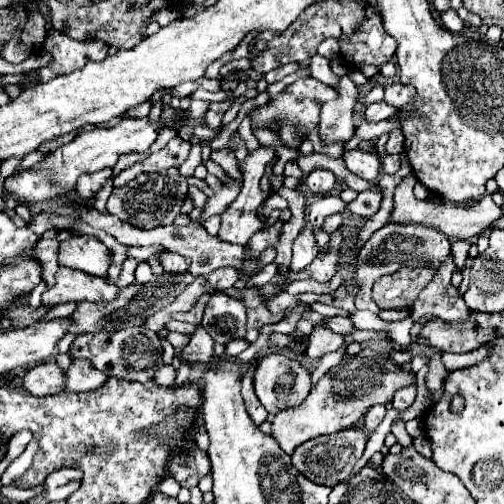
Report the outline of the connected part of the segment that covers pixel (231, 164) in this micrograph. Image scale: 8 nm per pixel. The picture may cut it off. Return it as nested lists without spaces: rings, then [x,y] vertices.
[[[225,148],[210,154],[210,159],[221,166],[228,174],[238,181],[243,181],[242,172],[238,166],[238,160],[229,148]]]

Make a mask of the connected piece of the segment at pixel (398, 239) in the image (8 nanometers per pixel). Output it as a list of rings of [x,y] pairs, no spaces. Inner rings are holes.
[[[387,223],[385,227],[375,231],[359,251],[357,275],[355,275],[355,281],[359,283],[359,291],[355,297],[355,307],[379,313],[379,307],[371,299],[373,281],[377,281],[385,273],[397,271],[399,267],[421,267],[421,269],[437,271],[437,267],[441,267],[441,259],[449,259],[449,255],[453,255],[451,241],[447,239],[447,235],[441,235],[441,231],[417,223],[409,223],[409,225]]]

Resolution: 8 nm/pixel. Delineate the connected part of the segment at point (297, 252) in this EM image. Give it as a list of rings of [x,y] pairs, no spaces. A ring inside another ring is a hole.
[[[311,229],[301,231],[293,243],[291,271],[301,271],[301,269],[309,267],[317,255],[319,255],[319,249],[317,249],[317,241],[315,241]]]

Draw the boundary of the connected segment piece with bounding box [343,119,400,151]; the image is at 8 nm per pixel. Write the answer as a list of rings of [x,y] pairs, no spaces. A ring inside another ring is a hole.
[[[389,119],[383,120],[379,123],[369,123],[364,120],[356,128],[353,139],[351,139],[349,143],[345,143],[343,147],[345,147],[347,151],[357,149],[362,140],[371,140],[374,137],[378,138],[382,134],[389,133],[389,131],[395,129],[395,127],[400,127],[399,123],[389,121]]]

